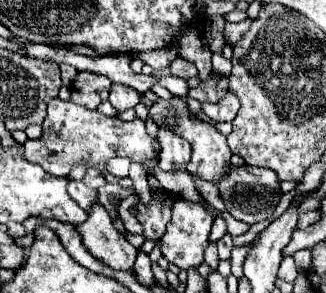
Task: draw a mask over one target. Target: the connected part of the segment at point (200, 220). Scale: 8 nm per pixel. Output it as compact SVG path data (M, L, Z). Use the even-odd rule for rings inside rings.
M174 202L172 218L162 236L164 258L200 258L204 242L210 236L210 226L212 216L200 204Z

